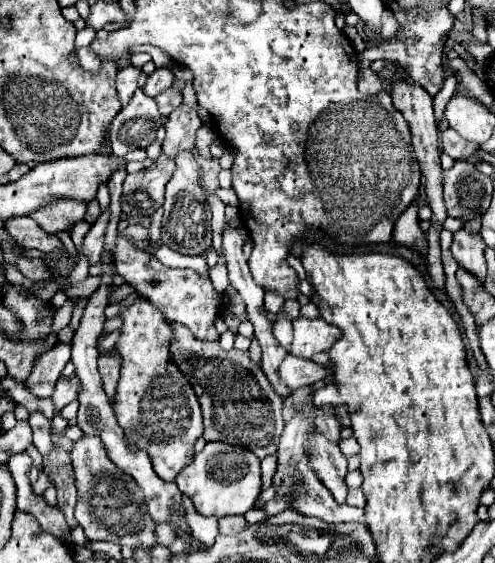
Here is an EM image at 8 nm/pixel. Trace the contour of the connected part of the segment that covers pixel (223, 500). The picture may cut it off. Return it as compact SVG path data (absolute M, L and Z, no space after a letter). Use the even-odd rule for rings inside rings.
M207 443L201 453L195 455L193 463L185 467L175 479L181 493L185 493L199 515L227 517L245 515L261 493L261 469L255 453L229 443Z

